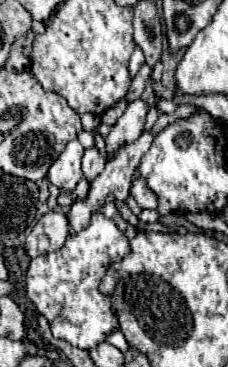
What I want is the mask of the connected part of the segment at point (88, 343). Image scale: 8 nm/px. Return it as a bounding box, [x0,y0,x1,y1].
[25,213,127,349]

